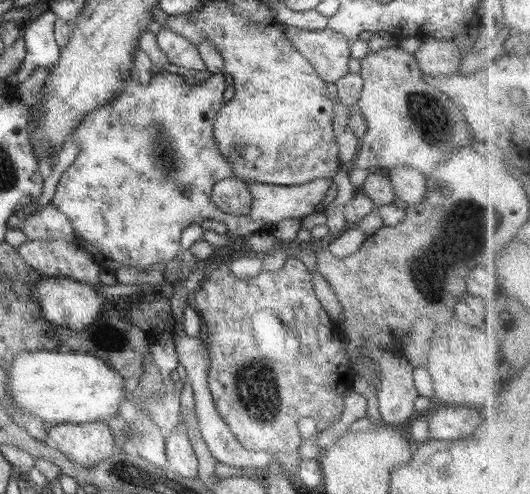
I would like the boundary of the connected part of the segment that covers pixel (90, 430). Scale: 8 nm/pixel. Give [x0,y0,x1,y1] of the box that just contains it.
[47,422,118,467]

